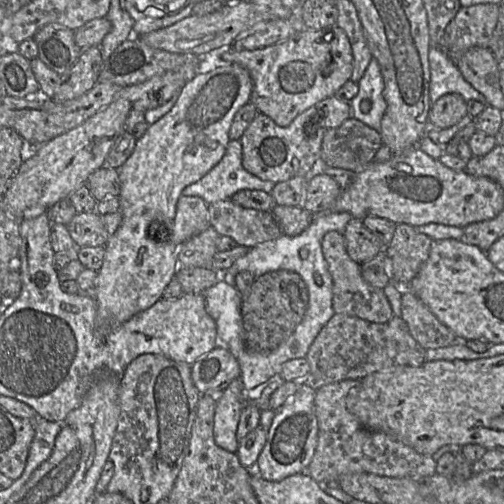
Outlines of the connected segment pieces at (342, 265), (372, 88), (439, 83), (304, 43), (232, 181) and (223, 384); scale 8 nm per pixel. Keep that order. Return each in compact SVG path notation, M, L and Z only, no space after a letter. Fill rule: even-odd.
M330 231L322 239L322 251L333 281L332 306L335 314L355 316L372 323L387 323L393 318L391 305L384 289L376 288L364 280L361 265L353 261L346 250L342 233Z
M372 57L357 84L358 93L349 102L351 117L380 132L381 120L386 111L387 104L383 96L384 81L376 59ZM365 99L371 101L371 109L368 113L363 113L360 109L360 103Z
M438 46L430 48L429 66L431 104L434 104L441 96L446 94L459 94L467 102L475 100L486 104L484 96L464 79L449 56Z
M337 26L318 31L301 29L286 40L255 50L229 47L220 58L249 72L253 83L250 102L258 113L267 115L280 127L287 127L303 111L334 96L350 80L353 71L350 41Z
M230 140L219 163L199 181L187 186L181 196L198 196L210 205L231 200L235 193L244 189L271 193L275 185L245 170L242 165L242 144L240 140Z
M218 345L191 365L191 378L200 395L219 395L240 375L237 359L223 345Z

